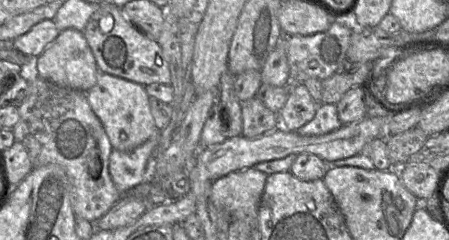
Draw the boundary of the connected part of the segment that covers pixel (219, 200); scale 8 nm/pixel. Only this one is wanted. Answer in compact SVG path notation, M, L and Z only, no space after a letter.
M254 167L229 173L212 182L210 200L216 209L224 209L230 216L235 211L256 214L267 176Z

